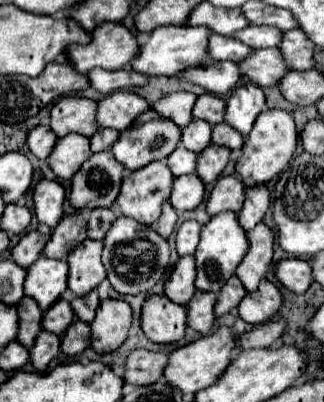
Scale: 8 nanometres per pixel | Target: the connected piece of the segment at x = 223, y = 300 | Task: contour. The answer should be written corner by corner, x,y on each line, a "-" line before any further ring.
233,275
223,287
221,287
221,291
219,291
219,295
217,295
217,301
215,301
215,315
219,317
219,315
225,315
225,313
229,313
231,309
235,309
237,305
239,305
239,301
245,297
245,287
241,285
241,281

